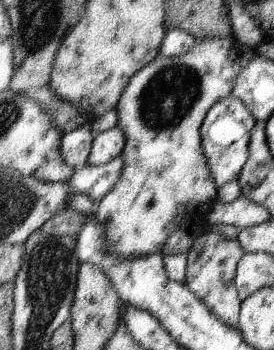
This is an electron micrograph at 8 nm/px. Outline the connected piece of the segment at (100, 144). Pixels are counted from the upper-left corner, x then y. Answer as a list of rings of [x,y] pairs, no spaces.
[[[117,125],[93,138],[87,164],[104,165],[122,155],[125,148],[125,137],[122,128]]]

